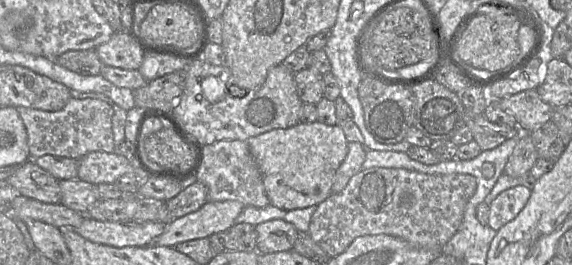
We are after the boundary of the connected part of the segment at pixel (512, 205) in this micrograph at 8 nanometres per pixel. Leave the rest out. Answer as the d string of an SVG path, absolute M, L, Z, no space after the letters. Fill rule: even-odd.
M518 185L501 192L489 205L488 226L498 231L513 220L524 208L531 195L531 189Z

